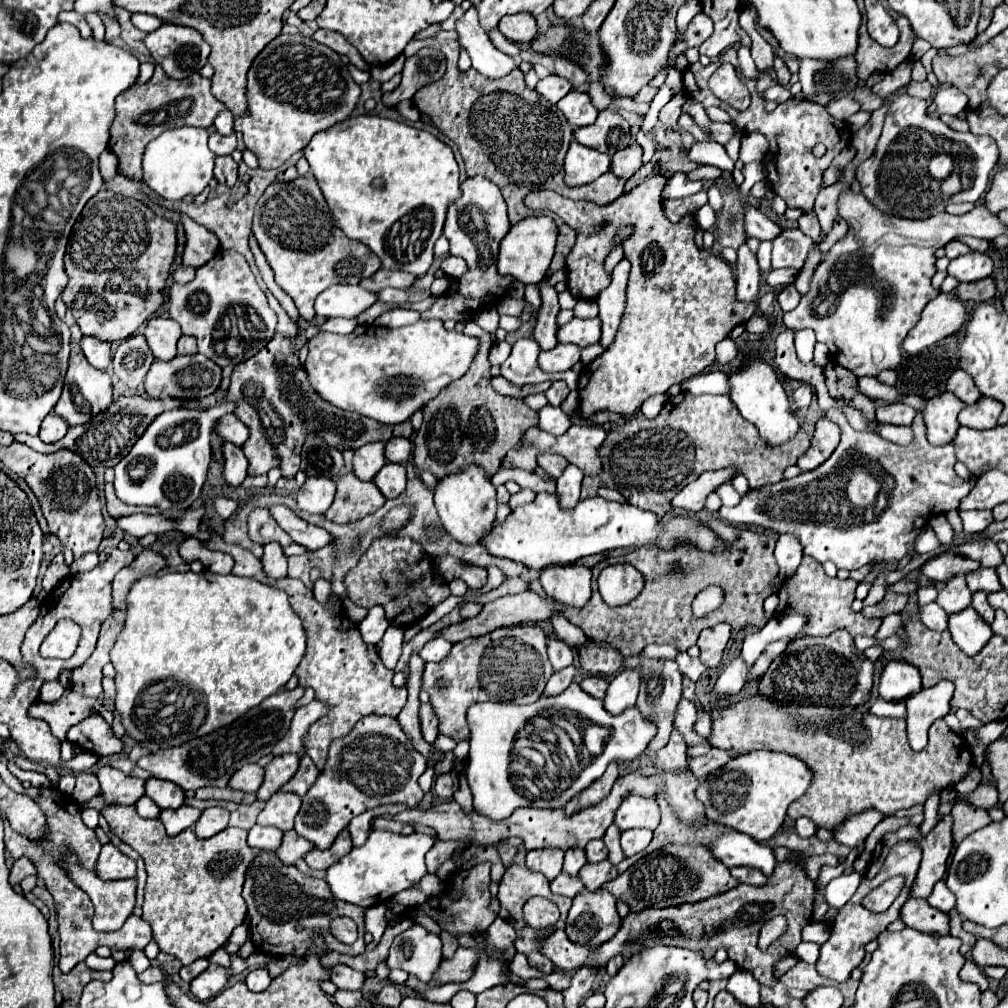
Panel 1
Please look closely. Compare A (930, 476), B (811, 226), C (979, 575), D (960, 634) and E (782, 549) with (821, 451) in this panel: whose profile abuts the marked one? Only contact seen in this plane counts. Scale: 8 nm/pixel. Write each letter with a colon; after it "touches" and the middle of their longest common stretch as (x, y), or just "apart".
A: touches (834, 449)
B: apart
C: apart
D: apart
E: apart

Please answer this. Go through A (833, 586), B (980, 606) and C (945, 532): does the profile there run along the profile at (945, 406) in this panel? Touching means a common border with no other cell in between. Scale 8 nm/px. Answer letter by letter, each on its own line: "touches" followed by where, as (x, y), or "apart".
A: apart
B: apart
C: apart

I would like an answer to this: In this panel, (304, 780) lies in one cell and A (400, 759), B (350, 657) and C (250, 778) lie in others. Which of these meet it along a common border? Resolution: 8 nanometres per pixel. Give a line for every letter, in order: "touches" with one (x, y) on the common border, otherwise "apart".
A: touches (313, 784)
B: touches (313, 761)
C: apart

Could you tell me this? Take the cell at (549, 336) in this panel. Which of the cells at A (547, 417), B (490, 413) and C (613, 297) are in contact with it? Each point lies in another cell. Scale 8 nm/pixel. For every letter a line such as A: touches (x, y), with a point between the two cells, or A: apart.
A: apart
B: apart
C: apart

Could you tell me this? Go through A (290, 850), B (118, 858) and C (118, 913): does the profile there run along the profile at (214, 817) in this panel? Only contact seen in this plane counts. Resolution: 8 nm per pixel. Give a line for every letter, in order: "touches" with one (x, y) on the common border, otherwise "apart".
A: apart
B: apart
C: apart

